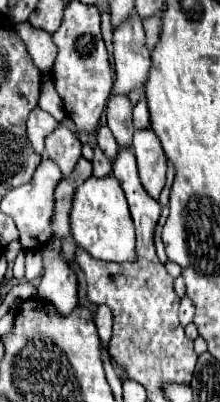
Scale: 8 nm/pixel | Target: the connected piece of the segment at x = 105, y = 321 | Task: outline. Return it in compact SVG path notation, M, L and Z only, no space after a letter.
M106 305L98 307L98 313L94 317L96 327L98 327L98 335L100 335L100 343L104 349L108 349L110 343L110 335L112 335L112 311Z

